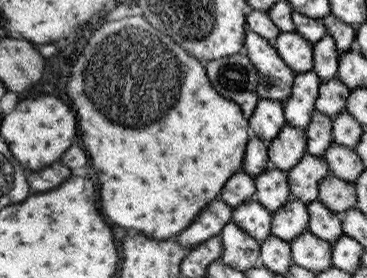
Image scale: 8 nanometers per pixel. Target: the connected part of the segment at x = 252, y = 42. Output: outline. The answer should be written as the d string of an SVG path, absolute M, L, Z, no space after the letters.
M246 27L242 52L256 70L258 80L255 92L259 99L286 101L290 97L295 72L280 59L272 42Z

